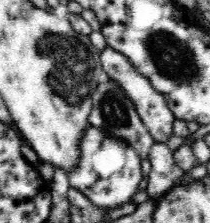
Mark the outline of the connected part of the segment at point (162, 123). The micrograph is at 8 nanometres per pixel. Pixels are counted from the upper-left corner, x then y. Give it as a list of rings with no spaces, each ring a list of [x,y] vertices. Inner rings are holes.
[[[107,45],[100,52],[100,61],[102,69],[108,74],[114,84],[120,86],[122,91],[128,96],[128,99],[133,103],[135,111],[138,112],[141,121],[145,124],[151,137],[160,144],[165,144],[169,140],[169,136],[173,134],[173,122],[176,120],[173,112],[168,108],[167,101],[159,91],[153,89],[151,81],[143,74],[137,72],[137,69],[131,65],[129,59],[119,53],[119,51]]]

